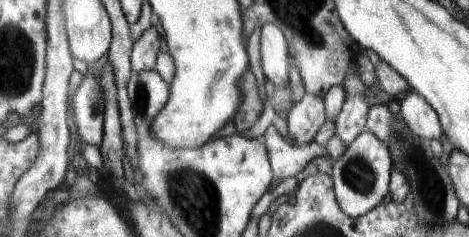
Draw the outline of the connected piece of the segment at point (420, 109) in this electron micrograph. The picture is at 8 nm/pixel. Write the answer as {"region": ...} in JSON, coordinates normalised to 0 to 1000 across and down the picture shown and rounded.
{"region":[[[883,380],[864,392],[853,422],[853,494],[870,544],[891,578],[938,591],[942,540],[932,477],[908,422]]]}

